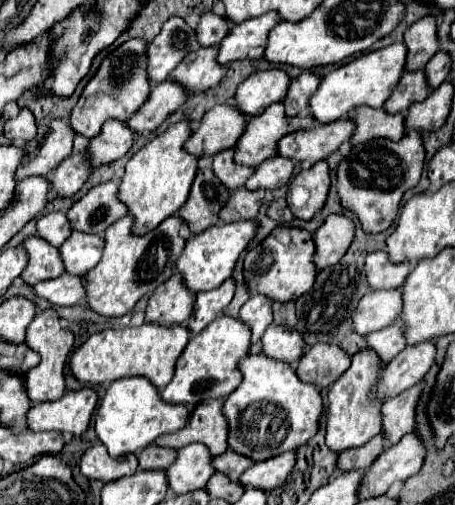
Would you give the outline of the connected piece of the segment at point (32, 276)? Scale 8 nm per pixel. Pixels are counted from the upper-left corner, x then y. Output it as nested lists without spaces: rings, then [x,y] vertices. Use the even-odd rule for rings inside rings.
[[[27,238],[21,246],[27,252],[27,266],[21,272],[25,284],[33,286],[37,282],[57,278],[63,272],[63,264],[59,262],[59,250],[55,246],[47,246],[43,238]]]

